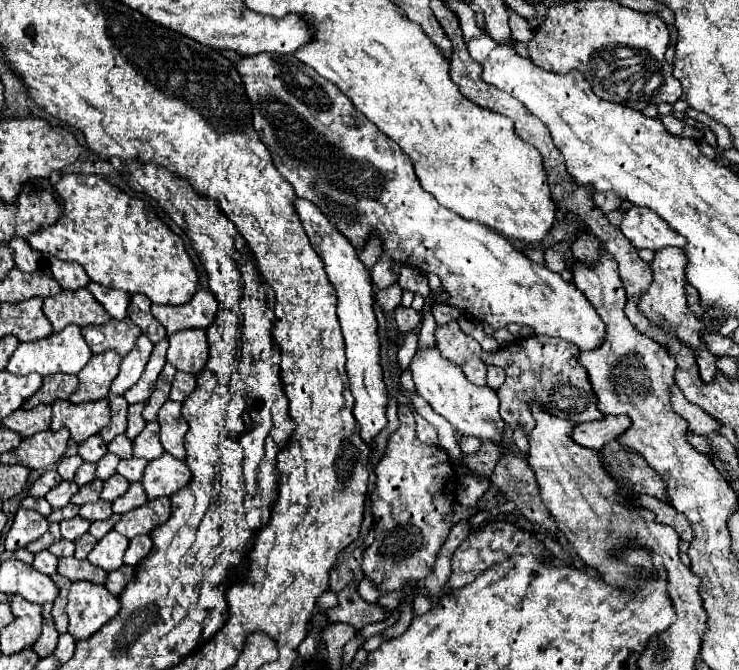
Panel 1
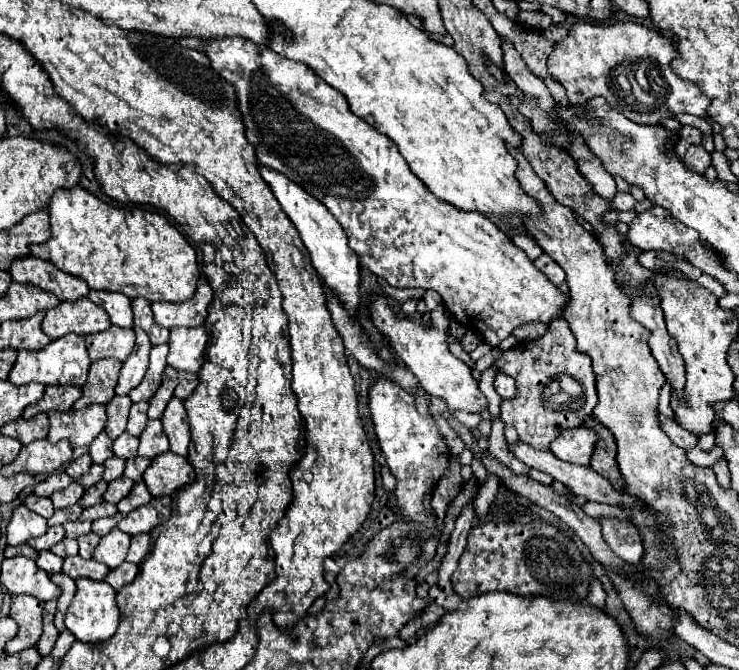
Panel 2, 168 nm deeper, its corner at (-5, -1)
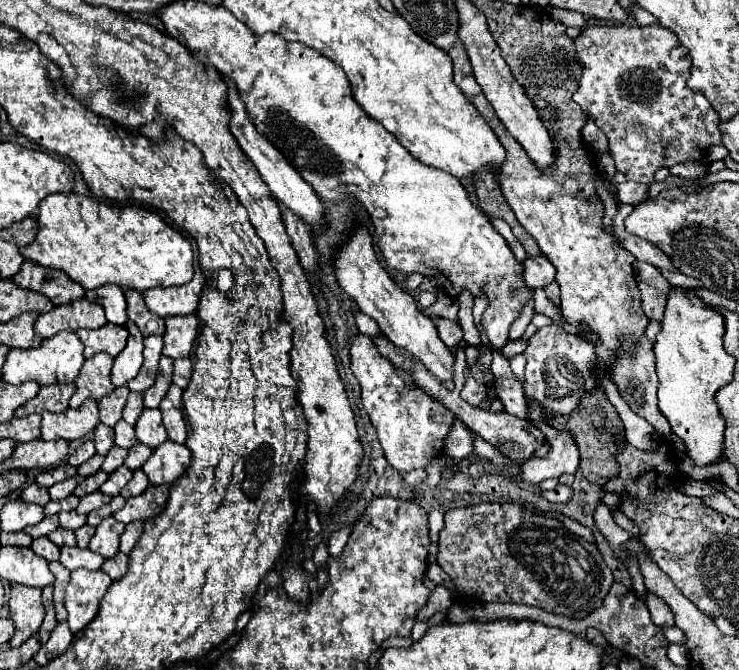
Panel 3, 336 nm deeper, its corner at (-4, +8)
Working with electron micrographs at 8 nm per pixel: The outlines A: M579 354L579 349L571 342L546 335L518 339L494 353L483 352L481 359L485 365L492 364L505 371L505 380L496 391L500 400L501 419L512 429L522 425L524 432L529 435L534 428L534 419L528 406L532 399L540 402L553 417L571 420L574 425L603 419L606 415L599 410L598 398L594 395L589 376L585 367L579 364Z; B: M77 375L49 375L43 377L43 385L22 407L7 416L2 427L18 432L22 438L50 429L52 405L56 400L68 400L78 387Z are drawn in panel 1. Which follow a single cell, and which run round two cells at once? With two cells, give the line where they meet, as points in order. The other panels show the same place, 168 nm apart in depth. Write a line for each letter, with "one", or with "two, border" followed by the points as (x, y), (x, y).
A: one
B: two, border (51, 405), (44, 403), (29, 409), (24, 409), (22, 406)

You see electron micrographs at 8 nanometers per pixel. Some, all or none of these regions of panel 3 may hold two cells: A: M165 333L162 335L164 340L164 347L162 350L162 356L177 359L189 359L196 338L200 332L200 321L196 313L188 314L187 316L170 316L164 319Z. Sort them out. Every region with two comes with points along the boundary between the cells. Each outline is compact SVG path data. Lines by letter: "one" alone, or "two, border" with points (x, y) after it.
A: one

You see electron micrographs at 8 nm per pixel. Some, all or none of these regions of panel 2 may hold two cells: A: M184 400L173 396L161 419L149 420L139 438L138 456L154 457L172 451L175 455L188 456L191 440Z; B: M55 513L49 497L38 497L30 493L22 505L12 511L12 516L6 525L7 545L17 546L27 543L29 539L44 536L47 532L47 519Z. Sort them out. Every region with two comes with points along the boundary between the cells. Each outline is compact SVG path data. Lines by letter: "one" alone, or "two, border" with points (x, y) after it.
A: two, border (161, 419), (163, 431), (168, 440), (169, 450)
B: two, border (23, 505), (35, 512), (46, 519)

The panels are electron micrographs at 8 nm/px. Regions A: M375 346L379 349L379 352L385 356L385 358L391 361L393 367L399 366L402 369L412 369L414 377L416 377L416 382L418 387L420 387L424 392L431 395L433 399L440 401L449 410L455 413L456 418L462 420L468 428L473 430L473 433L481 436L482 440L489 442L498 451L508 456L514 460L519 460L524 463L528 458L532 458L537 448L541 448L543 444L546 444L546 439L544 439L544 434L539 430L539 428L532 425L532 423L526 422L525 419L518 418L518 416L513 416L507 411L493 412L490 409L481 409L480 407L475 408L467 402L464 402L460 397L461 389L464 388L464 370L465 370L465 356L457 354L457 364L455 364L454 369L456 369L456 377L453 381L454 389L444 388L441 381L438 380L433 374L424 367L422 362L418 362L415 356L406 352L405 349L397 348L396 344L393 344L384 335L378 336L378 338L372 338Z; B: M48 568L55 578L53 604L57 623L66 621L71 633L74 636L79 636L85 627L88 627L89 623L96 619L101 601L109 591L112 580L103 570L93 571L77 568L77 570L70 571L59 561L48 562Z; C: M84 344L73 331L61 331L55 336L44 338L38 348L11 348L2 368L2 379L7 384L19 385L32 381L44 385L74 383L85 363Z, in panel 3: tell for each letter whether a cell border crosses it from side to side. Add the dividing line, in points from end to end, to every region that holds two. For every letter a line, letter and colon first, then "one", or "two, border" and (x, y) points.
A: one
B: two, border (71, 571), (70, 580), (66, 586), (63, 599), (63, 605), (67, 612), (66, 620)
C: one

